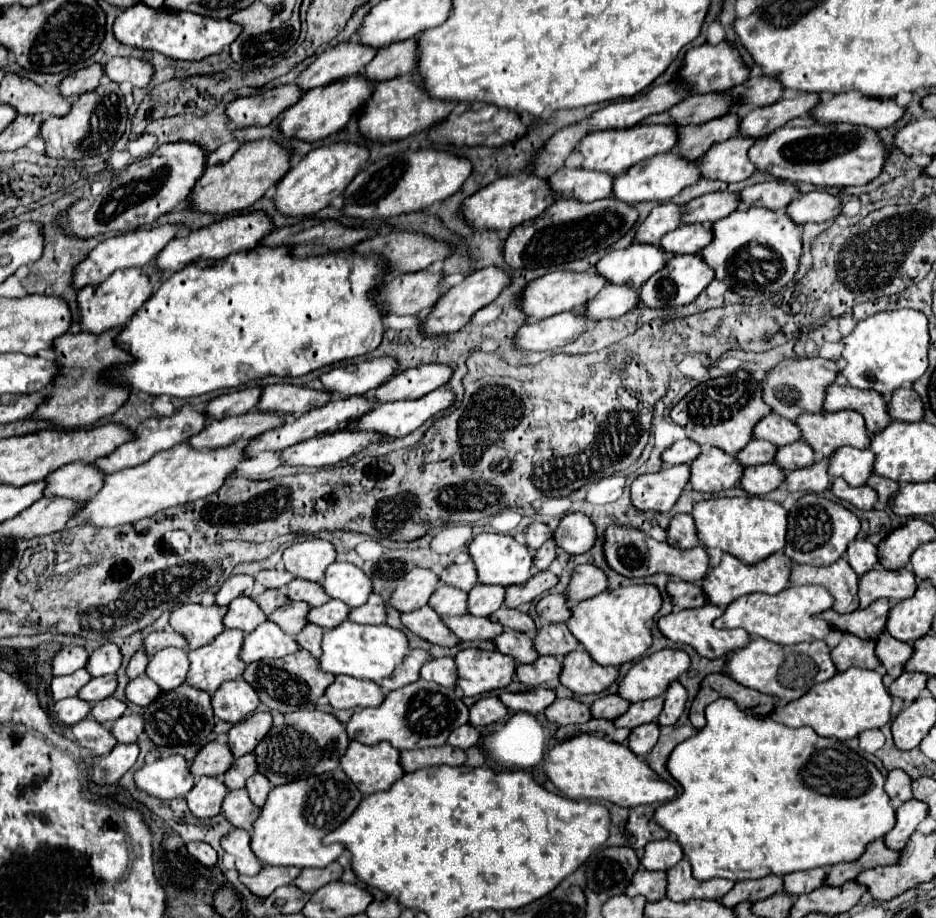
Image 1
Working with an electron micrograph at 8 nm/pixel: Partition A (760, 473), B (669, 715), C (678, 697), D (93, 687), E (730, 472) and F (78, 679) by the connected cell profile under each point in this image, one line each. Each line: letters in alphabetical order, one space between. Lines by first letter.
A
B C
D
E
F

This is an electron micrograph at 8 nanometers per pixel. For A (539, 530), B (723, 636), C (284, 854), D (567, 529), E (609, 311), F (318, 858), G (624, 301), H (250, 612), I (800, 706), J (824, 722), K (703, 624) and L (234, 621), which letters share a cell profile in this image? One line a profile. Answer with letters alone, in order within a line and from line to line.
A
B K
C F
D
E G
H L
I J

